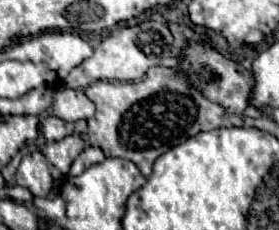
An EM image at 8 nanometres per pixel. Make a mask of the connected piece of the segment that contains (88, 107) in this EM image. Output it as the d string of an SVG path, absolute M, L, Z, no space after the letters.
M62 87L52 97L52 115L72 123L78 119L90 119L94 115L94 103L82 89Z

